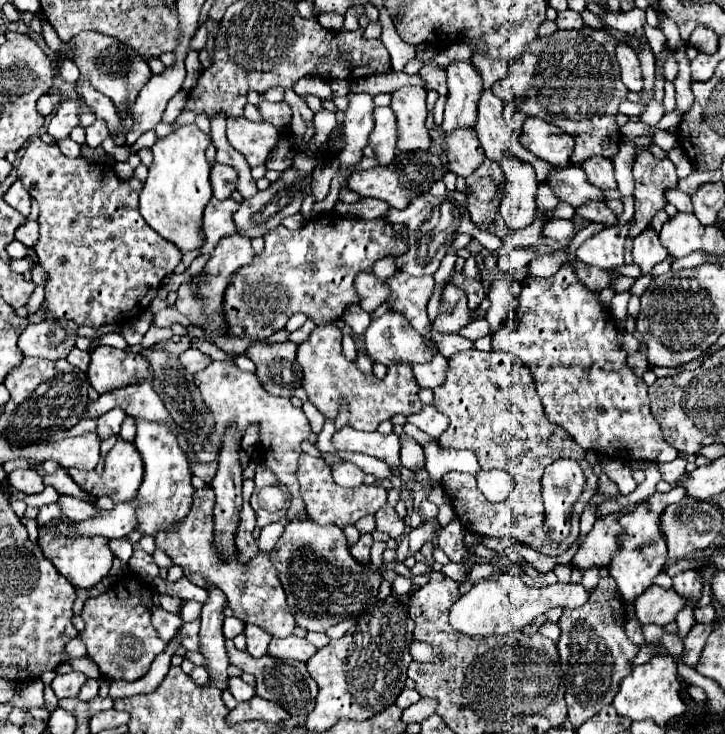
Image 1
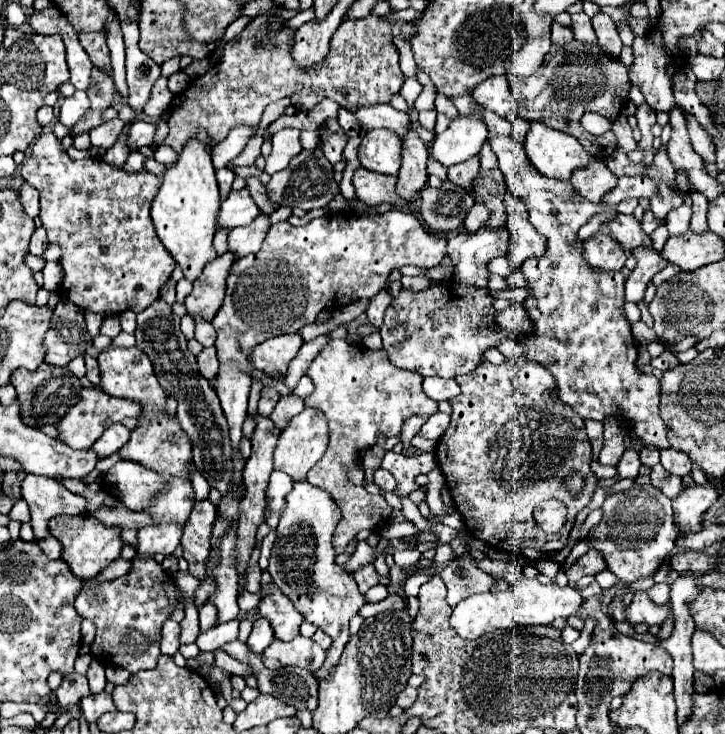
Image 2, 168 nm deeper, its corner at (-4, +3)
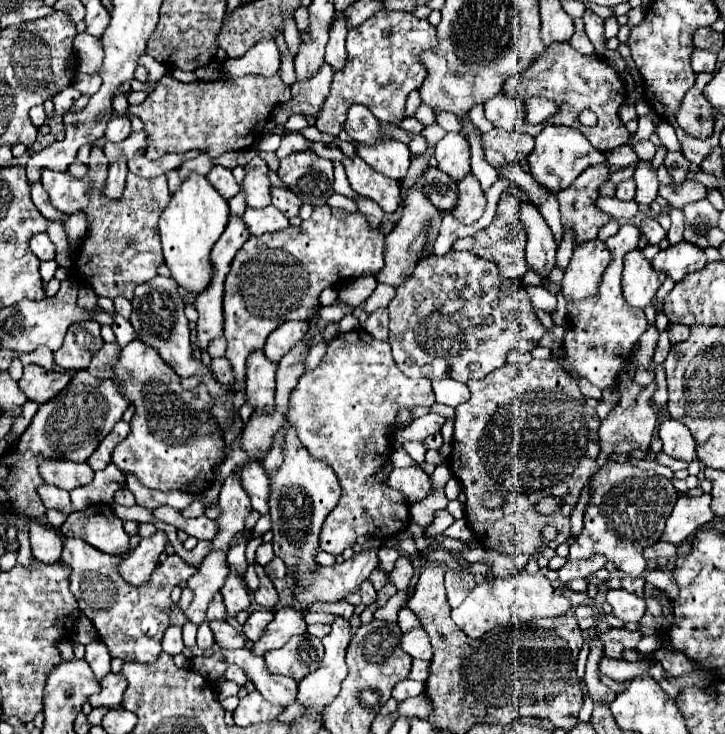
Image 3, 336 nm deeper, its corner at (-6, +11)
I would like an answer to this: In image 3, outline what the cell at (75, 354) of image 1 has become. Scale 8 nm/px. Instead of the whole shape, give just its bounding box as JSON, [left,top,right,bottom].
[87,342,119,378]

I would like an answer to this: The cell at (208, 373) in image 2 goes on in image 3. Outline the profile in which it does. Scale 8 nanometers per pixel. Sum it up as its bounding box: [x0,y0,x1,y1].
[211,358,233,384]

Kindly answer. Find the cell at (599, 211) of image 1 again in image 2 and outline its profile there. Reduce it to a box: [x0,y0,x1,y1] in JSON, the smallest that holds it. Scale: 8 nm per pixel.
[607,214,653,250]

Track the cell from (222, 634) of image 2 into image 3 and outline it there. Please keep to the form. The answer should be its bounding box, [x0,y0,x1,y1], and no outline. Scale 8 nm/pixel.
[197,620,215,650]

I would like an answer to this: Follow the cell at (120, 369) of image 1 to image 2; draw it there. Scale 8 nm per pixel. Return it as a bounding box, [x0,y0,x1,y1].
[99,348,193,476]

